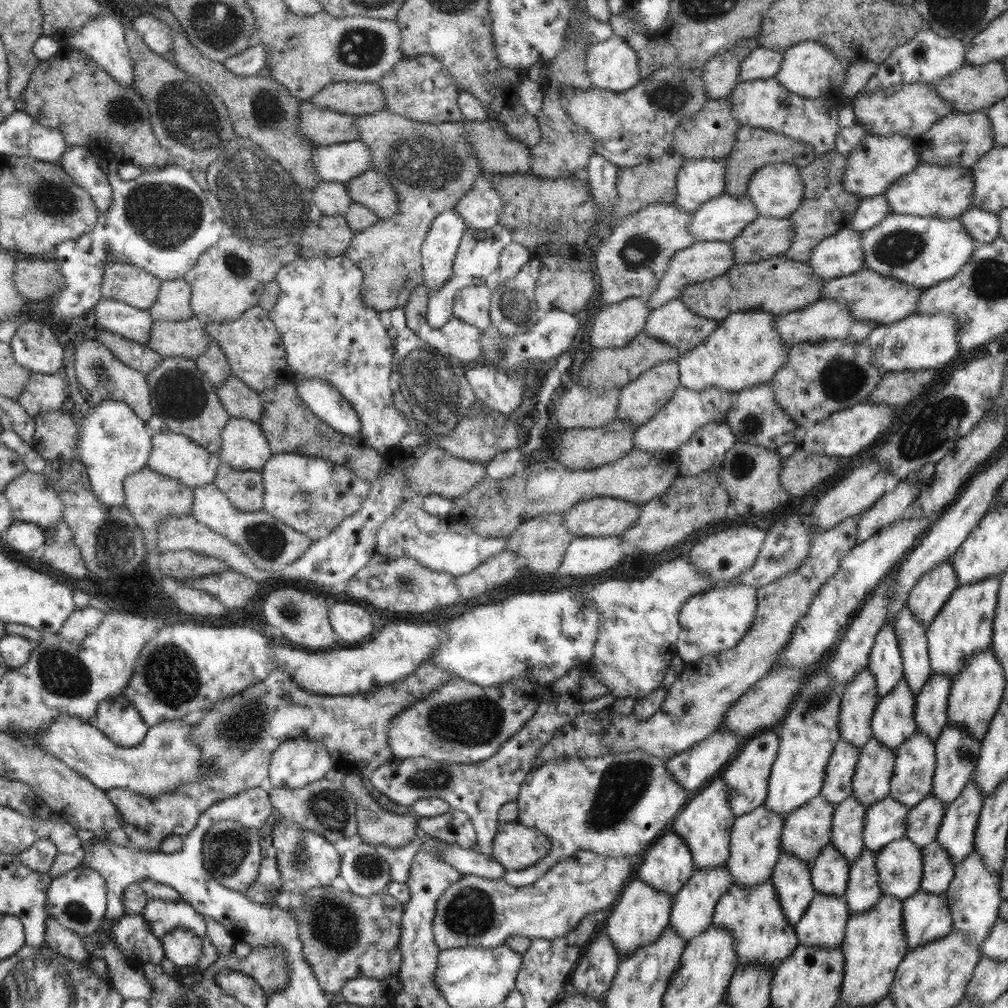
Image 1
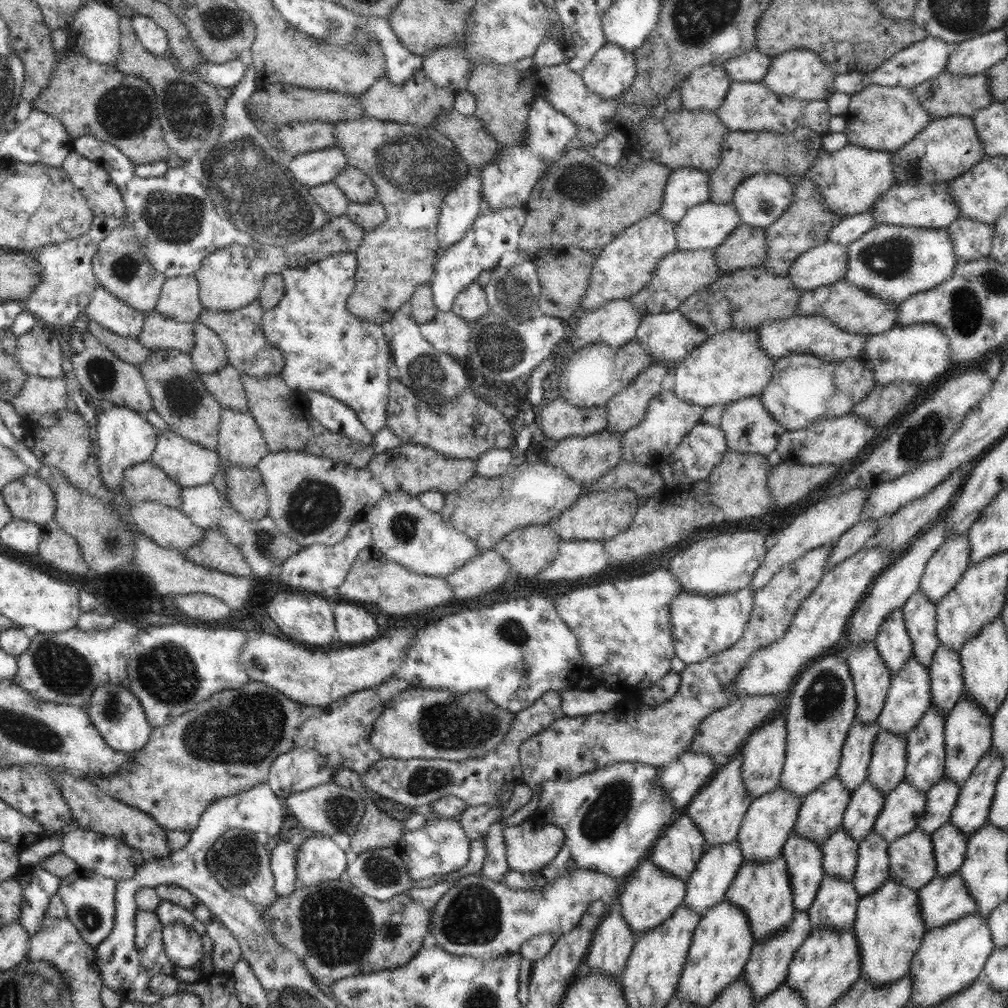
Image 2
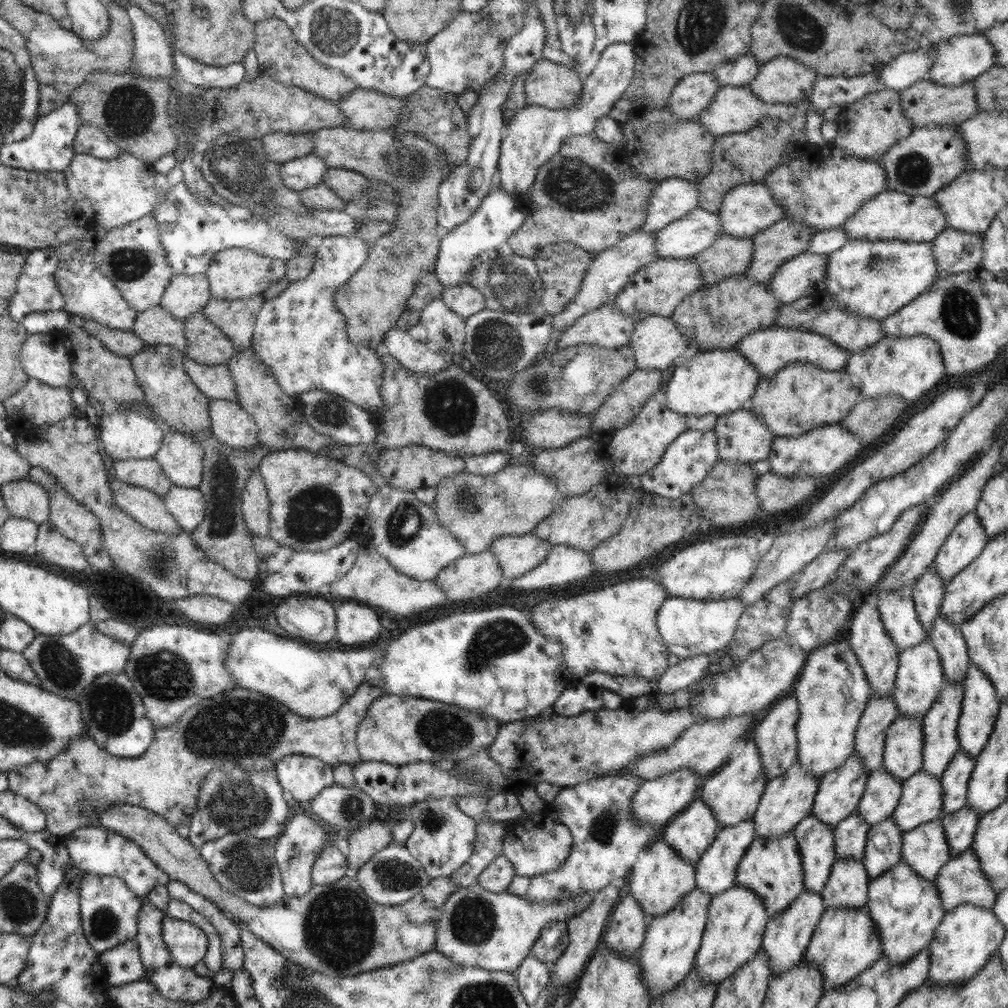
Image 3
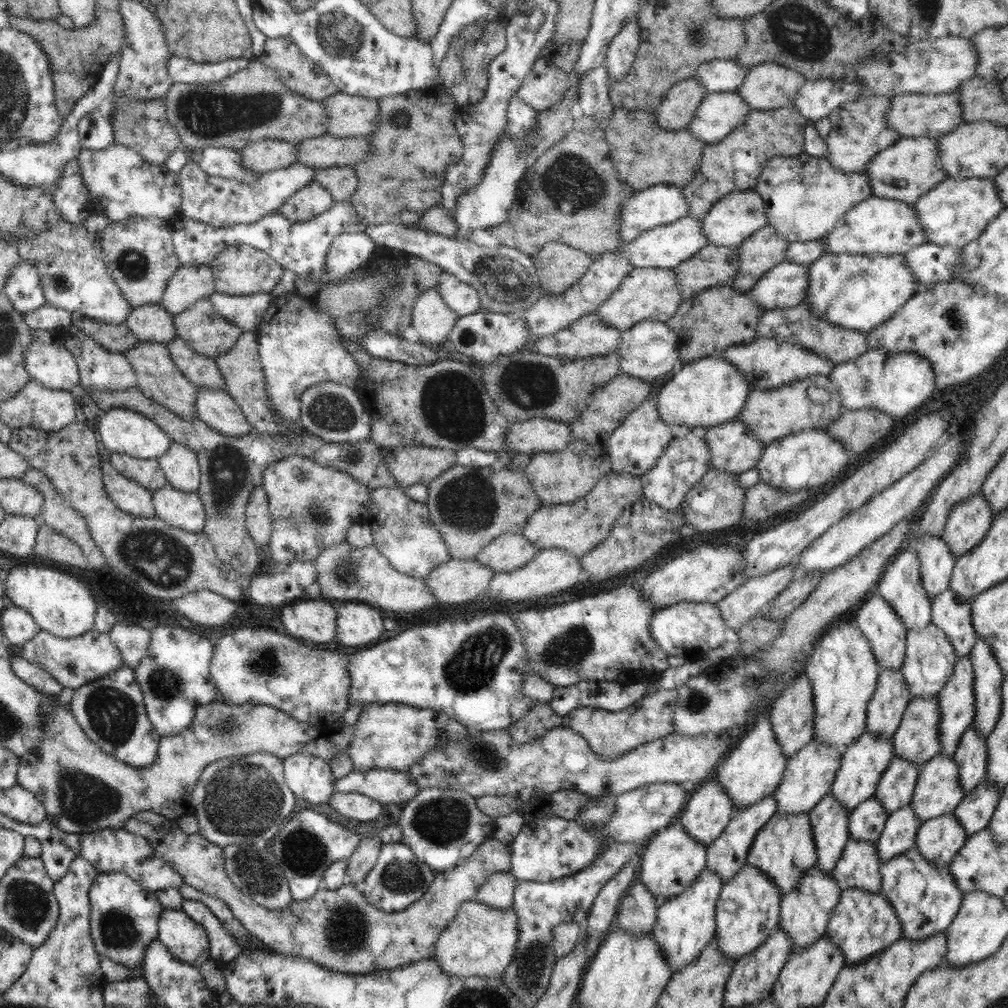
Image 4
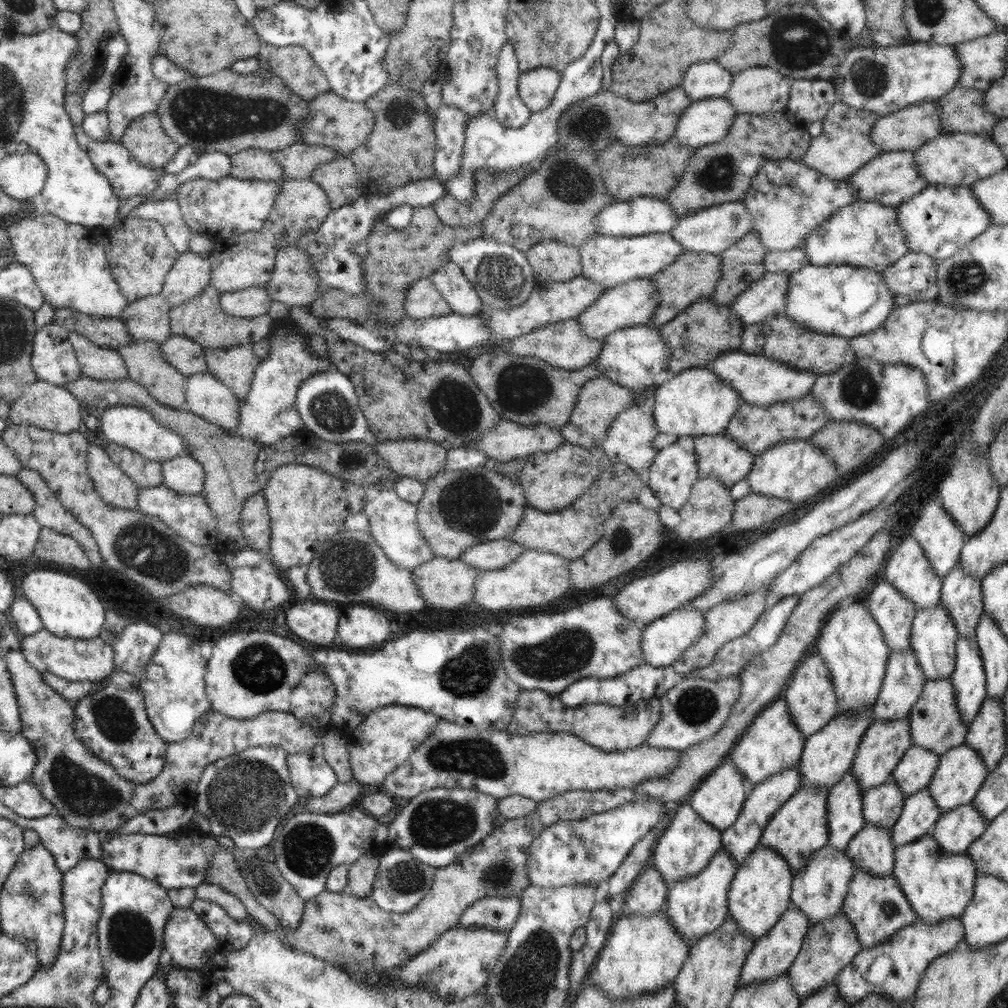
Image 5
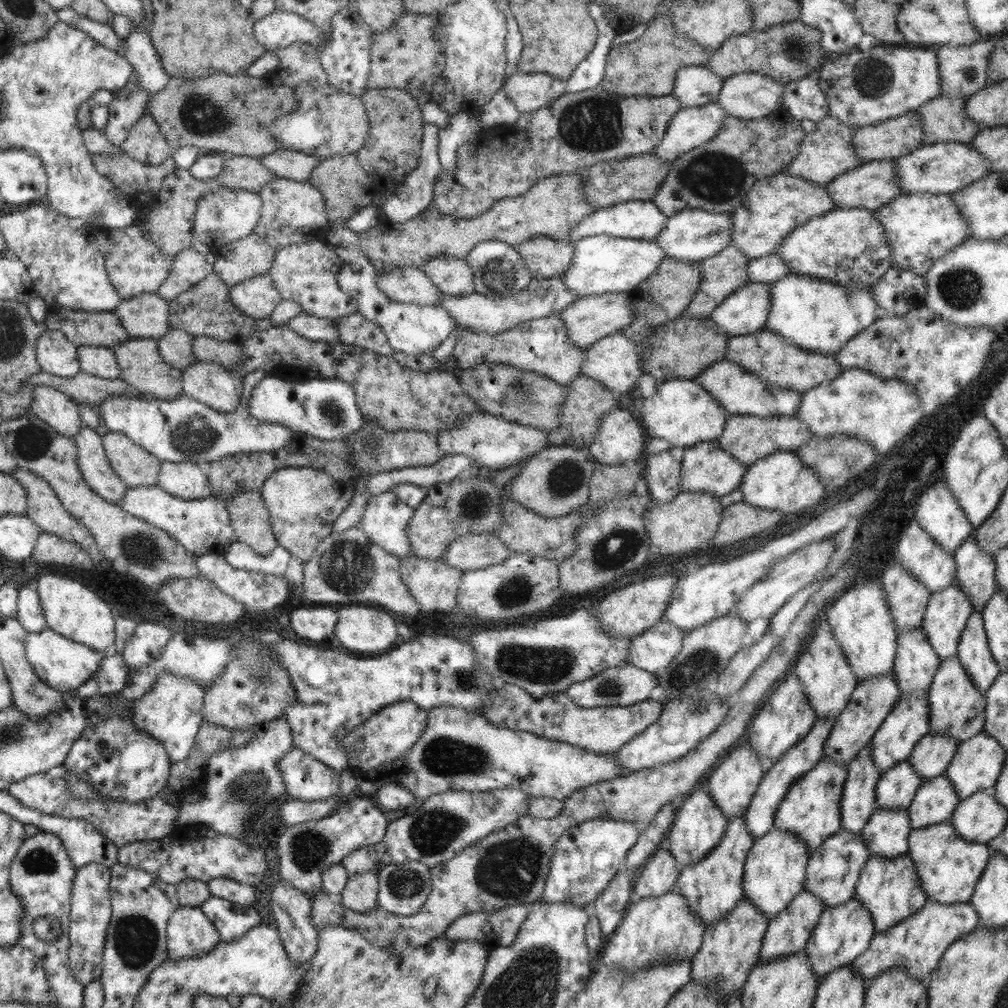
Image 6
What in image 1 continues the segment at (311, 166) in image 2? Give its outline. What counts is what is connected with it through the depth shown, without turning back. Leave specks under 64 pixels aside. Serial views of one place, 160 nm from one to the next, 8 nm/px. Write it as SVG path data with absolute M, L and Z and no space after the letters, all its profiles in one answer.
M360 140L316 146L312 157L316 176L326 183L346 184L373 168L369 148Z

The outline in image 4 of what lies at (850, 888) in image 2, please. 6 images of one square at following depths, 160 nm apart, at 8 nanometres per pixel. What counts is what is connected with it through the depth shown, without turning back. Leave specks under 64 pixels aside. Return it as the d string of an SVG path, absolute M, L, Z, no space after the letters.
M848 839L842 856L836 861L831 876L838 888L859 888L864 892L879 892L882 886L879 854L875 843Z

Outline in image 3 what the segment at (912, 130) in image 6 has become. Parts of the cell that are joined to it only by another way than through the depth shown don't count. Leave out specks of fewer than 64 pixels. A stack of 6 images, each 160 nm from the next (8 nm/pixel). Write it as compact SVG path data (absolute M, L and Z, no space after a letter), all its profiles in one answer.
M928 79L919 80L912 86L900 91L900 106L905 117L914 128L958 125L973 117L979 111L973 81L968 81L958 86L942 86Z

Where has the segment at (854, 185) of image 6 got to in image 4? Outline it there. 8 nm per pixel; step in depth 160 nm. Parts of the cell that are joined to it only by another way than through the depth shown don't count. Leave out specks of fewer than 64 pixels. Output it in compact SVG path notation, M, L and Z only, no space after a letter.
M902 137L872 157L864 172L872 188L872 196L896 199L914 206L926 192L943 182L947 176L939 163L937 137Z

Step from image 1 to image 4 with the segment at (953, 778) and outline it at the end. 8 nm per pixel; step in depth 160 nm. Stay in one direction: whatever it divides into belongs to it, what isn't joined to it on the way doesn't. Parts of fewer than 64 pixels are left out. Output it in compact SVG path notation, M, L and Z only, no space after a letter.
M978 636L969 656L974 668L974 693L976 694L976 714L972 727L982 737L988 737L1001 715L1002 684L1005 676L996 661L996 655L987 640L981 636Z

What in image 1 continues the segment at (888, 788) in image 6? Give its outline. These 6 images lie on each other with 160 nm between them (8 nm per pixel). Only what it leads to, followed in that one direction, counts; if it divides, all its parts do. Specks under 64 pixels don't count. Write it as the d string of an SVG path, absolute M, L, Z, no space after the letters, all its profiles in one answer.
M828 843L811 864L811 881L815 892L843 896L848 886L850 864L843 854Z

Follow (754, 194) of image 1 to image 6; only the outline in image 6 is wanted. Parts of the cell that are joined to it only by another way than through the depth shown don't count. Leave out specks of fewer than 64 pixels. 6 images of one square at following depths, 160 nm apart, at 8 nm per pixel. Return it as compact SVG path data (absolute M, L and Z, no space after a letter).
M700 209L685 210L668 218L665 227L660 231L654 244L664 250L665 257L700 262L724 251L730 245L733 233L731 214L716 214Z

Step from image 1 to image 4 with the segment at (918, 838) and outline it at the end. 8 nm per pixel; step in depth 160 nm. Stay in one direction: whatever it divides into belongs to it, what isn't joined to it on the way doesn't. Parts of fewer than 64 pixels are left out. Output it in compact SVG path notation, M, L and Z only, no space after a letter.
M970 726L957 744L953 759L959 768L959 779L964 793L974 791L980 783L985 782L988 766L986 737L982 737Z

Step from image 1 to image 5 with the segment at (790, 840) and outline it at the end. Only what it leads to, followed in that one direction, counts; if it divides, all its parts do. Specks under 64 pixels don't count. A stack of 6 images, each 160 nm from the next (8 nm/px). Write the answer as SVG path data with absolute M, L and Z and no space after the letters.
M906 715L904 719L894 721L876 720L869 726L864 732L864 738L859 742L851 766L851 773L857 778L864 793L888 781L894 768L905 755L906 749L912 746L911 740L909 715Z

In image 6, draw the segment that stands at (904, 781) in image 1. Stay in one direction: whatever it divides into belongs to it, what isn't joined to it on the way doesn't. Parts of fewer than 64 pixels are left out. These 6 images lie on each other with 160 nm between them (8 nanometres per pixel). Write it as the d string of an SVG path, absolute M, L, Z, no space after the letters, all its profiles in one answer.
M974 611L966 621L959 638L957 656L978 691L986 693L1000 674L998 662L992 658L988 648L988 637L982 613Z

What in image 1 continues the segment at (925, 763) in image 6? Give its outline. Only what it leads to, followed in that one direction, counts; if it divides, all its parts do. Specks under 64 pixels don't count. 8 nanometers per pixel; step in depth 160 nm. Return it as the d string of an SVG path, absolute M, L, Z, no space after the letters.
M852 794L836 805L833 812L831 843L850 865L858 860L864 849L863 822L868 807Z

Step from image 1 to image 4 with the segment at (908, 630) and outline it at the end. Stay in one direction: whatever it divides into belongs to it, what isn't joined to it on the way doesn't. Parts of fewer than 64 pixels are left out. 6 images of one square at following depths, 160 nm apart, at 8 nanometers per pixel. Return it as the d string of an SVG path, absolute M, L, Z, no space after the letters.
M923 534L916 541L919 542L917 557L923 587L929 598L933 599L949 588L956 558L940 536Z

